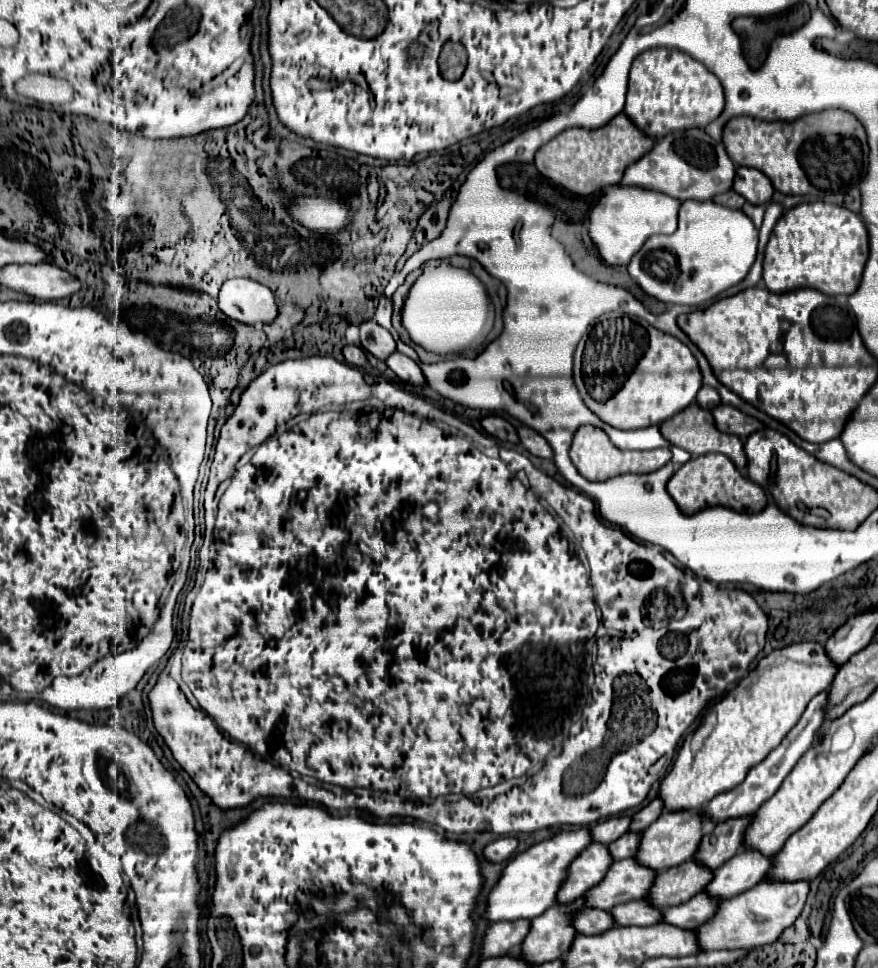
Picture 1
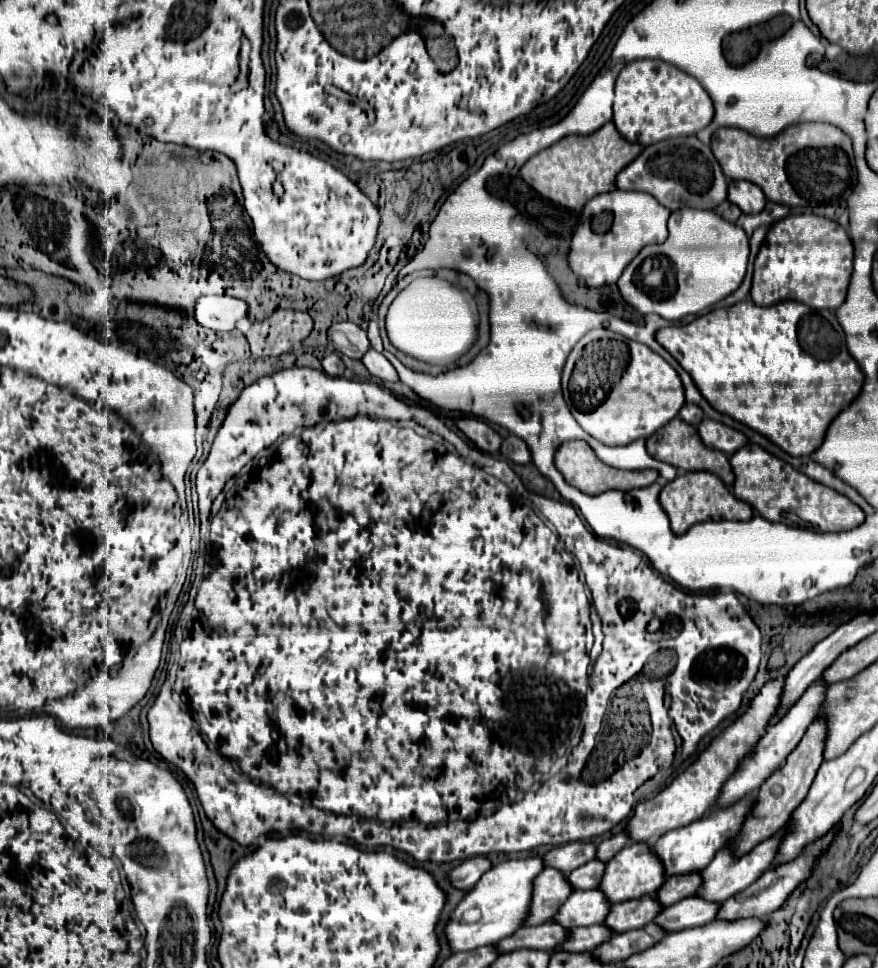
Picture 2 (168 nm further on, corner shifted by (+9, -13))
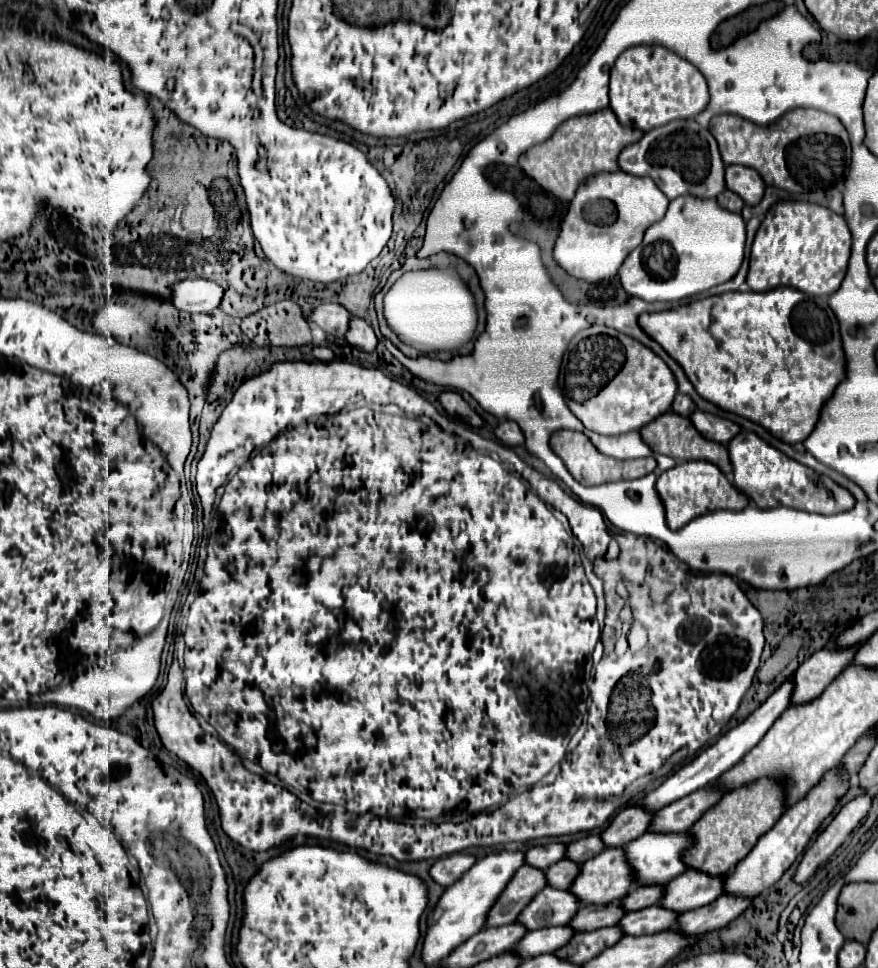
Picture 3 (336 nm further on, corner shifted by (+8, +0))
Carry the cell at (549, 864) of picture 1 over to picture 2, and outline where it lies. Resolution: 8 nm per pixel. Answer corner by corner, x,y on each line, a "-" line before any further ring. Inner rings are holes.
529,857
529,859
515,859
495,865
483,879
465,895
465,899
457,905
445,935
449,939
451,951
471,951
483,945
499,943
501,939
513,935
519,927
523,927
525,919
531,911
531,895
533,895
533,881
545,869
543,857
-
469,907
479,907
483,917
477,923
461,923
461,915

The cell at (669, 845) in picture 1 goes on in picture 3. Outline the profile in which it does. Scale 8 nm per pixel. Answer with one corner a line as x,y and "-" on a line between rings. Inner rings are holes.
606,848
580,866
568,890
580,904
610,904
624,898
630,886
632,870
624,862
624,852
620,848

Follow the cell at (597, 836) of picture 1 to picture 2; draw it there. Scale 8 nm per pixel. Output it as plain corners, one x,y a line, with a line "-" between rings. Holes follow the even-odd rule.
567,843
563,847
553,847
547,855
545,855
545,863
553,869
559,869
563,873
573,871
575,867
581,867
585,863
589,863
595,857
597,845
595,843

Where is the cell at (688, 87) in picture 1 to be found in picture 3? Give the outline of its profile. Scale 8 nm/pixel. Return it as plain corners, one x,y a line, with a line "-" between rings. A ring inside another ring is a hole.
634,46
624,50
610,70
610,108
622,126
648,132
676,118
694,118
708,104
704,76
676,52
664,46

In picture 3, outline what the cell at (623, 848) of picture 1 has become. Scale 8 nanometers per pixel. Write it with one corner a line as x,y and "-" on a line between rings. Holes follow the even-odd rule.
564,860
552,864
548,870
544,870
544,876
546,876
548,886
552,886
552,888
556,888
556,890
566,890
566,888
570,888
572,880
574,880
576,874
578,874
578,868
580,868
580,866
572,866
572,862
564,862

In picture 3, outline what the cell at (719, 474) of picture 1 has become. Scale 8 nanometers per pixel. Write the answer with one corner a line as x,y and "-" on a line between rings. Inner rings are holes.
704,460
680,462
674,468
660,472
658,480
656,480
656,492
664,504
666,524
670,530
680,530
690,520
694,520
706,512
744,510
748,506
748,498
740,490
736,490
714,464
704,462

